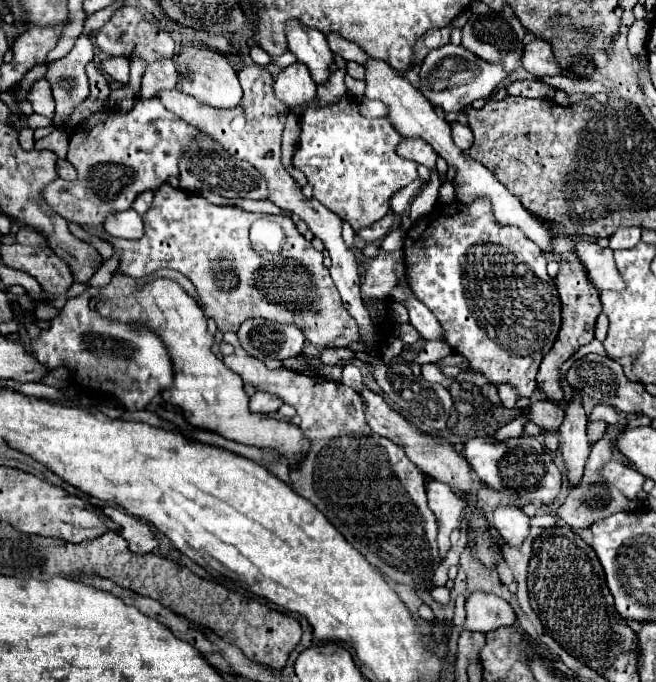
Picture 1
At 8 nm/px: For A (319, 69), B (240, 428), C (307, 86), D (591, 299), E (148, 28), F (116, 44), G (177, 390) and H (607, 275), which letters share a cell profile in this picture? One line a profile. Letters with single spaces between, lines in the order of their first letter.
A
B G
C
D
E F
H

